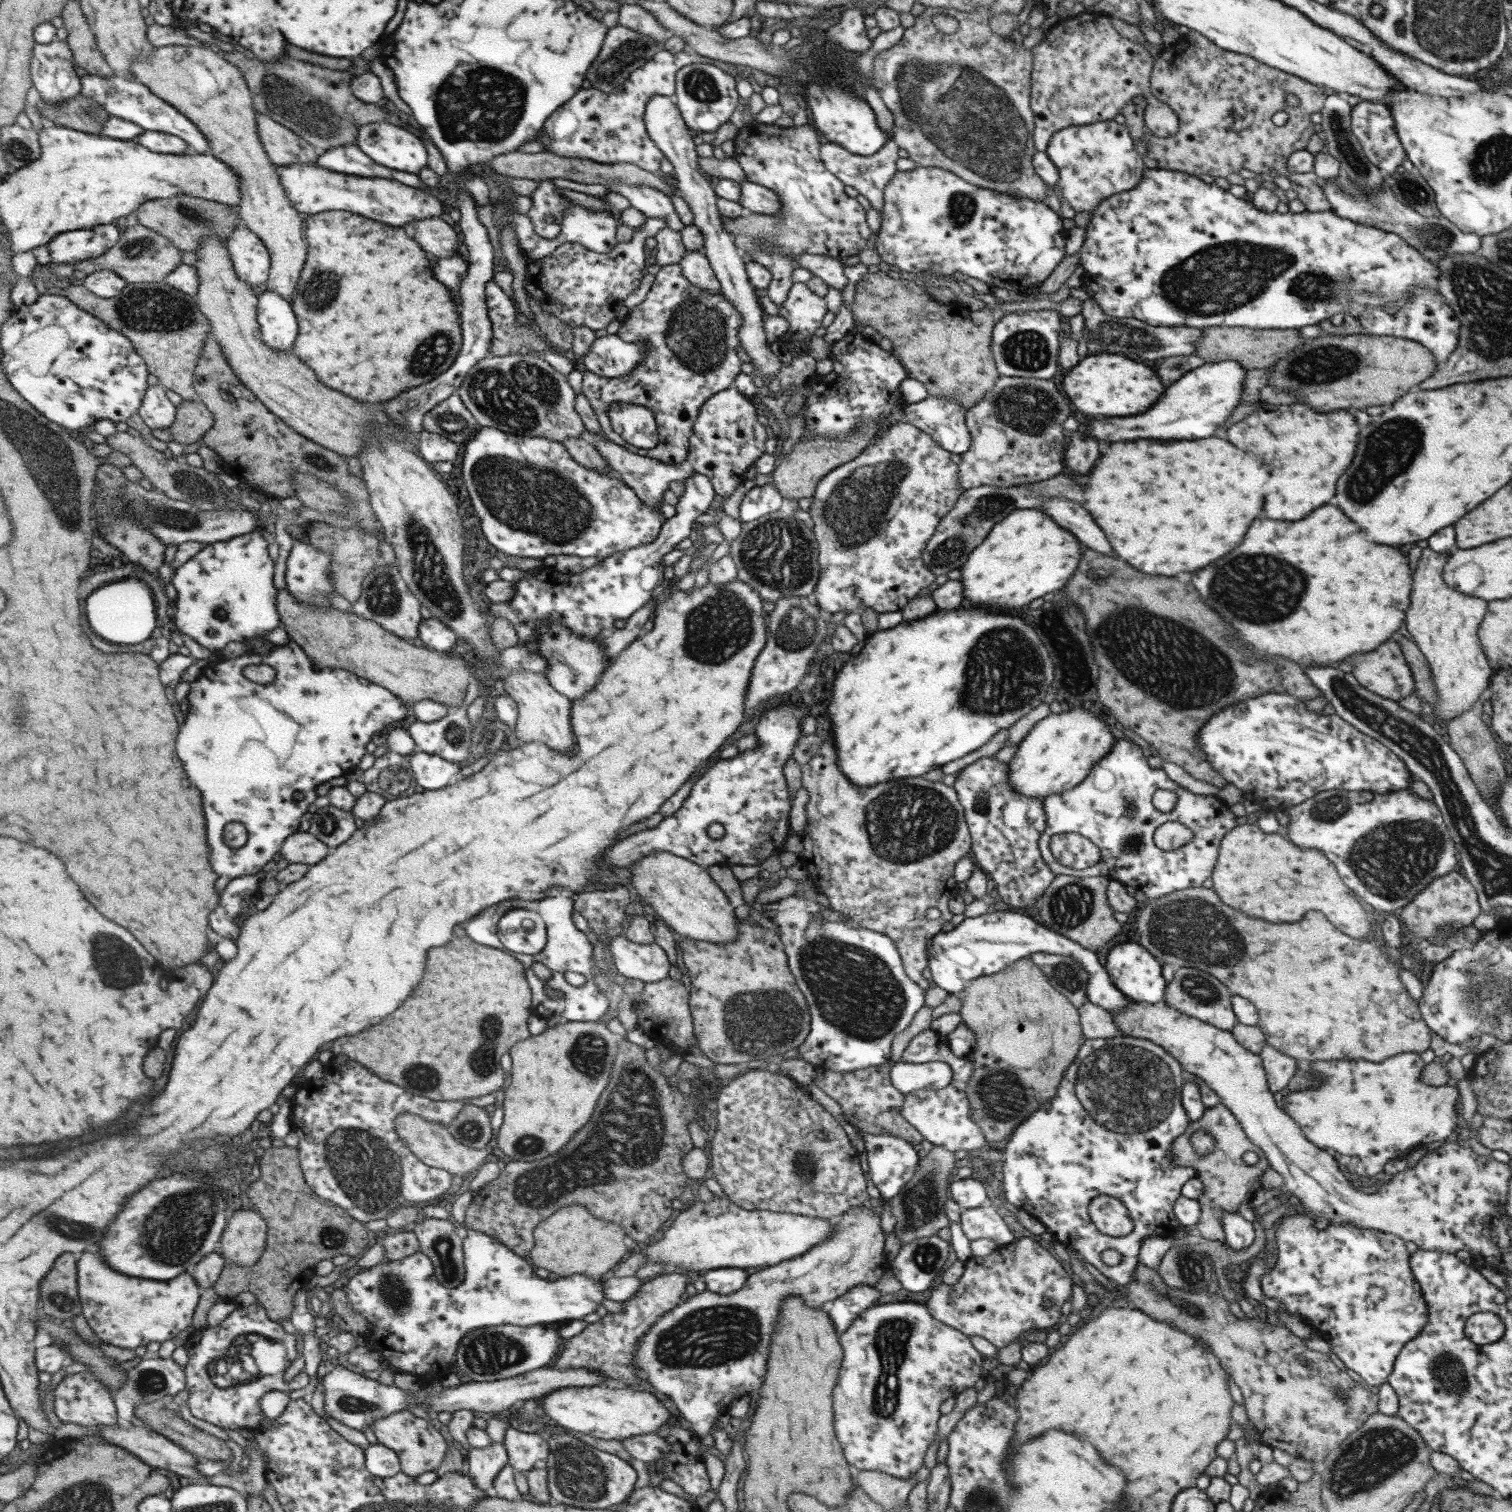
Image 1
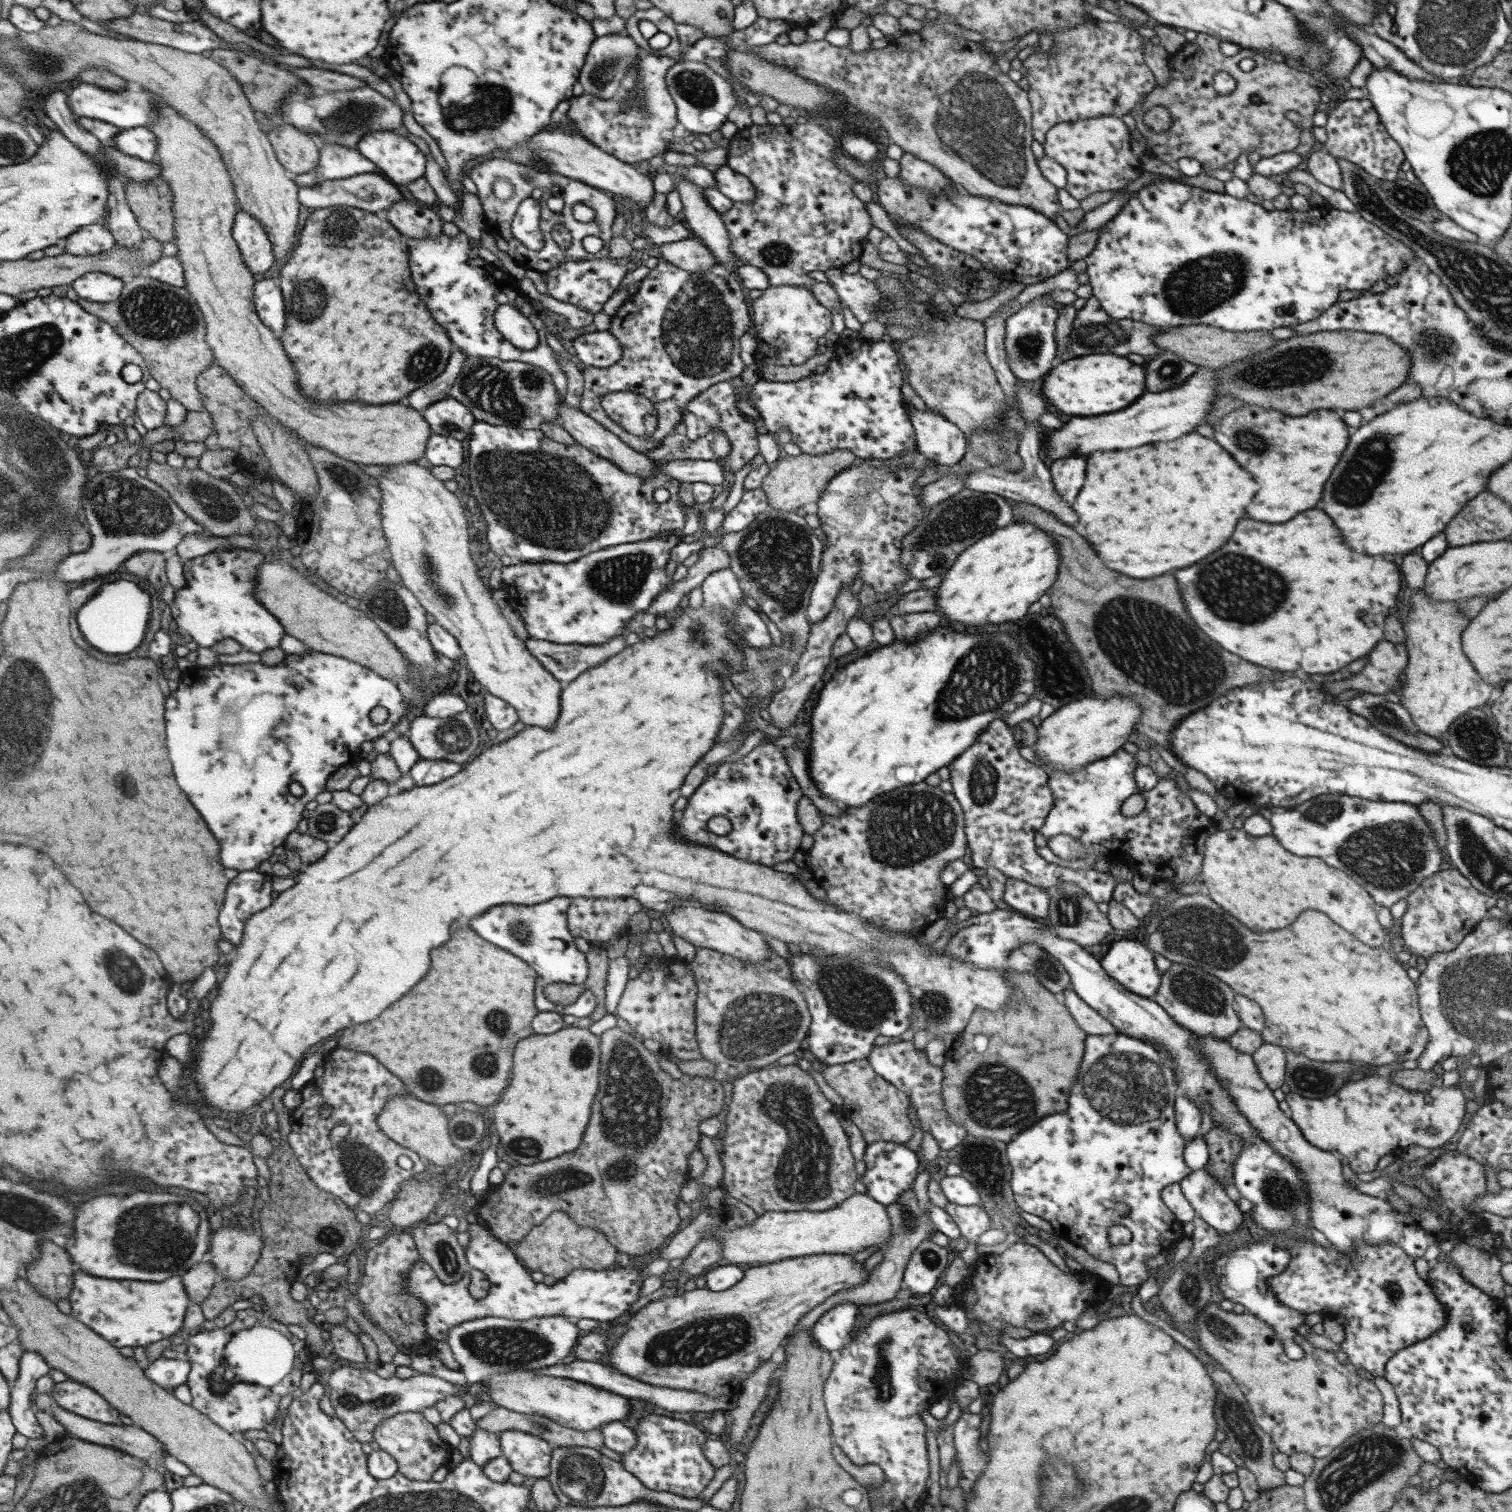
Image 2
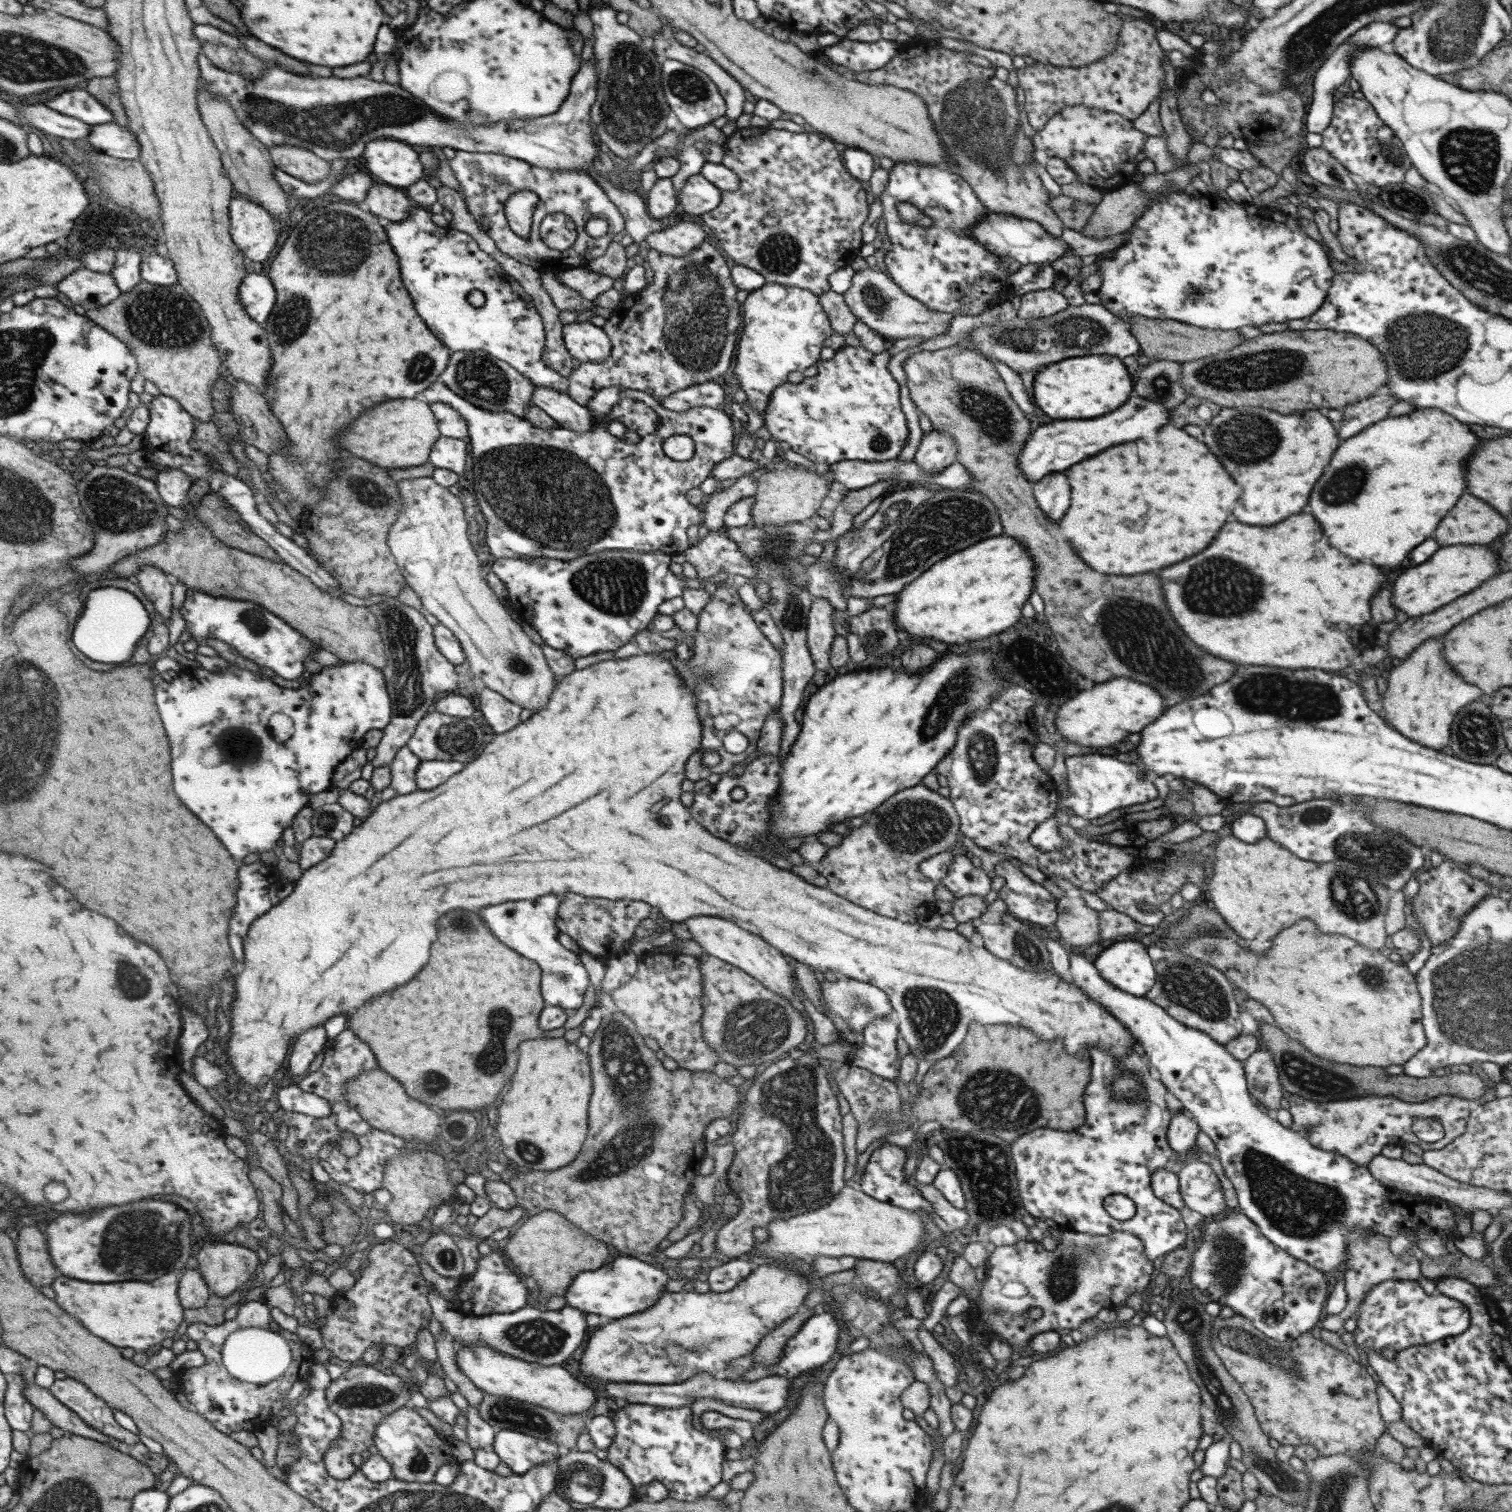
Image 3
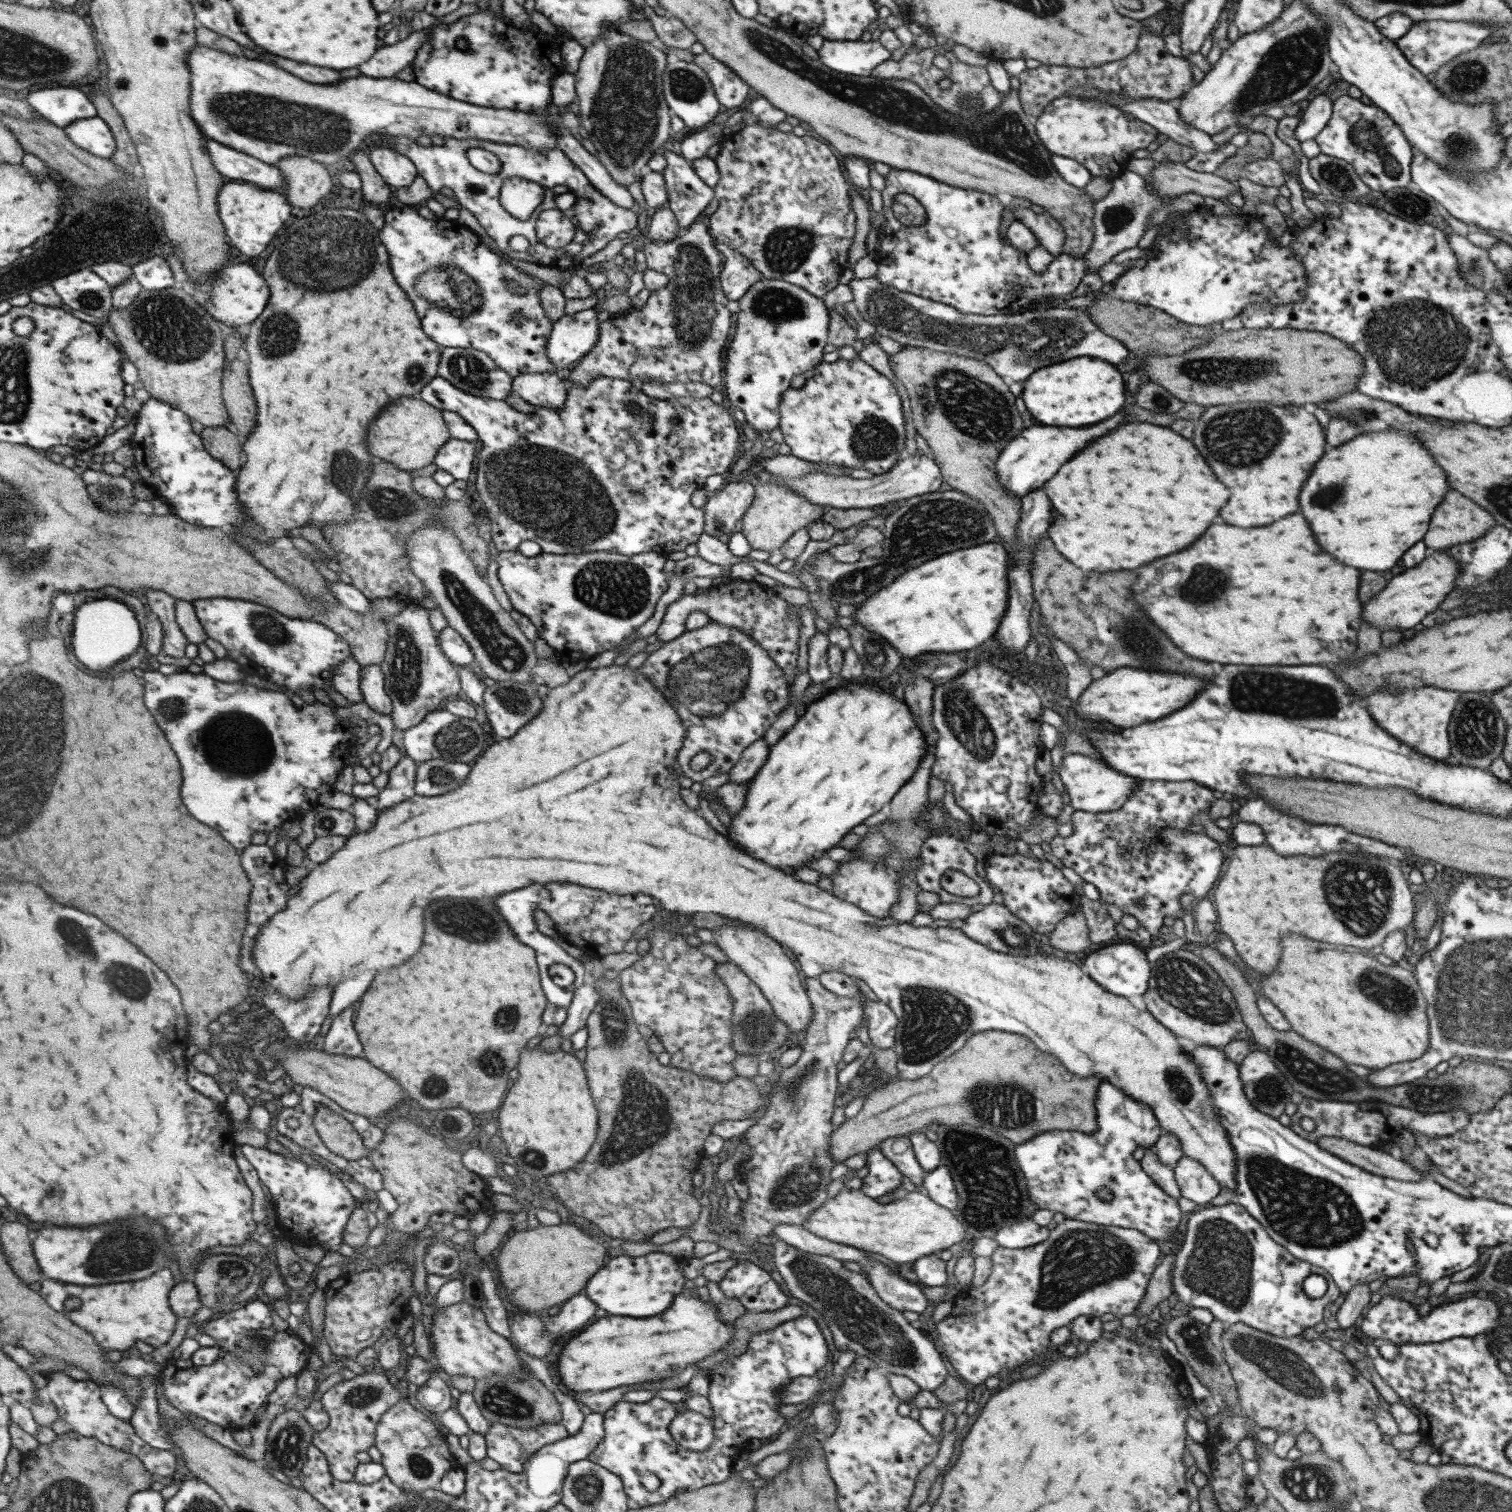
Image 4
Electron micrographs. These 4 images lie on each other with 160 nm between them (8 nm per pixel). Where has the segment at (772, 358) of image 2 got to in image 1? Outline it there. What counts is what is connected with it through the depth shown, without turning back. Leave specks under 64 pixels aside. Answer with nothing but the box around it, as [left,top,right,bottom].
[776,282,828,344]

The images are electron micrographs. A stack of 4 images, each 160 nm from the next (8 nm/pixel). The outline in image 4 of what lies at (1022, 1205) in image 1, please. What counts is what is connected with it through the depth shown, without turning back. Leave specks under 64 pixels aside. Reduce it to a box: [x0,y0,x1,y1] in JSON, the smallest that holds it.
[1015,1079,1181,1245]

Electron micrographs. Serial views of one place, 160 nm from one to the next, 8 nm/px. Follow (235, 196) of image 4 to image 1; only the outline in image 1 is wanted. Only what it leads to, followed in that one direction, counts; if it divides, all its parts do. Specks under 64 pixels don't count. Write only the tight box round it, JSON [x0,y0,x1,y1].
[226,222,272,286]

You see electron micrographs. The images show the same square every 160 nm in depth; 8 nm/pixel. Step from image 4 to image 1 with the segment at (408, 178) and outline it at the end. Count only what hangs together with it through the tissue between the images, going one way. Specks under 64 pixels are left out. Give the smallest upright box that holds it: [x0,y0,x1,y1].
[358,124,425,174]

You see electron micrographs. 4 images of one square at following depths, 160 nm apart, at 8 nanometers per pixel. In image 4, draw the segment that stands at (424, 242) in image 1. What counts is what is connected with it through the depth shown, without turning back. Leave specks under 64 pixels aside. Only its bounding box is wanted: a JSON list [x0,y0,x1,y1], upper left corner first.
[351,148,393,209]

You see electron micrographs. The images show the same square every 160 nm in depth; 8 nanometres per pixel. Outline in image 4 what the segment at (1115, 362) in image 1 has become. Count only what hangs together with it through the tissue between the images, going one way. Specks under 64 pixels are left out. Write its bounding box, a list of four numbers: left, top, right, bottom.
[1021,356,1125,428]

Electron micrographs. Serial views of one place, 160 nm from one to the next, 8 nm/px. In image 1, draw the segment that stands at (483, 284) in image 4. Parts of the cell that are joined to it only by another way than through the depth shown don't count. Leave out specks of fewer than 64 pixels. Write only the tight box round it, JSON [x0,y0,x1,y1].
[428,251,576,377]

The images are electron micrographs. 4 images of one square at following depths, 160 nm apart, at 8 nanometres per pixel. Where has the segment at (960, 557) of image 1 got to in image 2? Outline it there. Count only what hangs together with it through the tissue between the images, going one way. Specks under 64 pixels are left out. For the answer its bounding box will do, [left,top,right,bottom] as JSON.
[898,488,1013,580]

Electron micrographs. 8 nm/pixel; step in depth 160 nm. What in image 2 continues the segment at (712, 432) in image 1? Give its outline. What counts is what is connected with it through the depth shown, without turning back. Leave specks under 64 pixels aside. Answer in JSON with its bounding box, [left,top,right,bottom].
[680,381,758,472]

